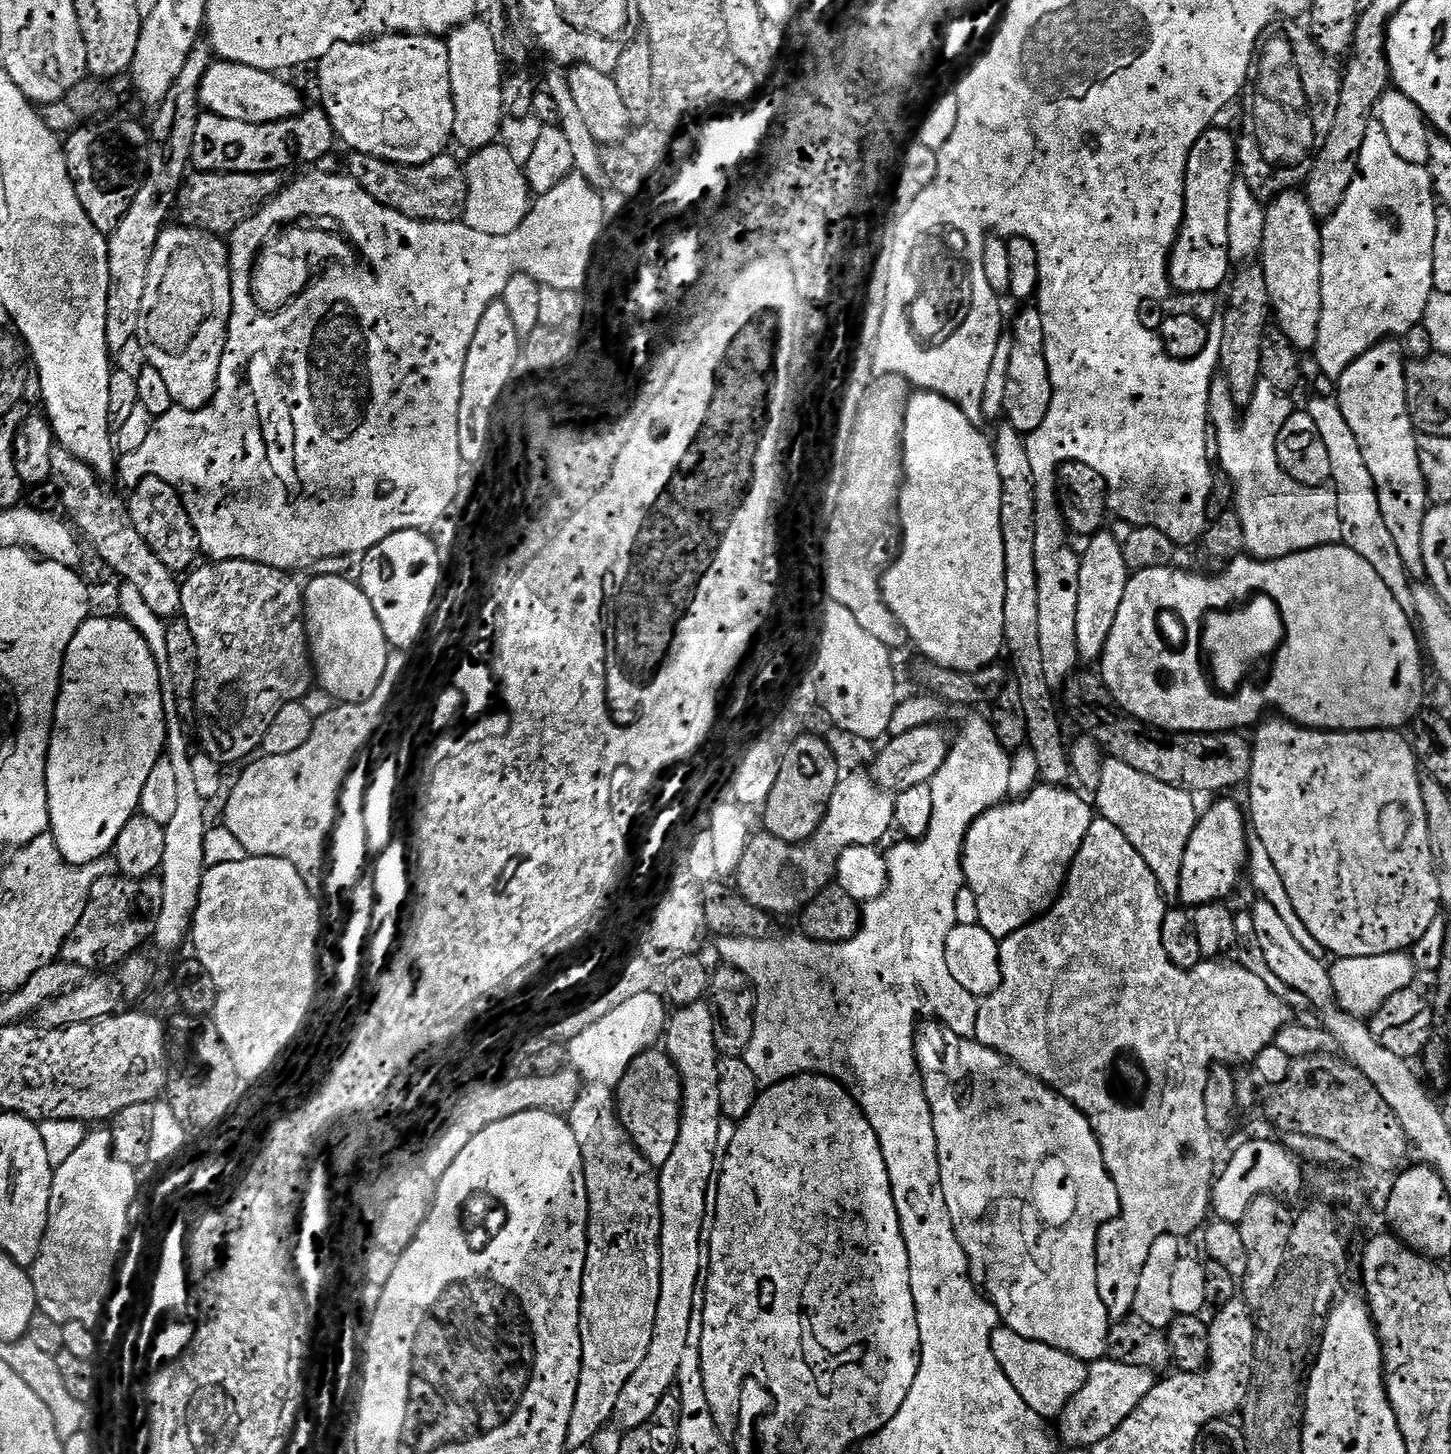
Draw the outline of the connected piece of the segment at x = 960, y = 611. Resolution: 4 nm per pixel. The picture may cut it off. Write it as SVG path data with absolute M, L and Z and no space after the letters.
M917 391L916 396L907 397L903 405L904 431L902 433L902 483L900 485L900 527L902 529L902 543L899 553L892 565L884 573L882 591L886 606L896 616L896 621L908 631L909 641L921 648L927 659L942 667L952 668L958 672L974 672L989 664L997 663L996 656L1005 651L1004 631L1002 630L1002 606L1006 602L1006 578L1000 577L1000 560L1004 556L1002 550L1002 482L998 478L996 465L996 449L993 441L983 436L981 429L971 424L966 415L954 402L936 392Z

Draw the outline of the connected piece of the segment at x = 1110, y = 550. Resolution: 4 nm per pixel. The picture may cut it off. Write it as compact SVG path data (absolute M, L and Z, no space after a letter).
M1101 530L1087 541L1082 550L1078 570L1078 622L1076 623L1076 645L1081 661L1099 661L1106 650L1106 638L1118 618L1118 606L1122 606L1122 594L1126 594L1130 575L1124 557L1124 546L1115 540L1111 531Z

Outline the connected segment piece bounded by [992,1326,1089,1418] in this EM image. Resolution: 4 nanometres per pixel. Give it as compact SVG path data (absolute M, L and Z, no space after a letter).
M998 1327L992 1335L994 1358L998 1358L998 1366L1006 1370L1006 1378L1010 1378L1014 1390L1022 1394L1022 1402L1034 1410L1034 1414L1045 1418L1059 1417L1064 1407L1086 1386L1089 1365L1085 1361L1074 1358L1074 1354L1066 1354L1060 1348L1046 1346L1046 1342L1038 1342L1030 1338L1022 1338L1022 1334L1014 1334L1014 1330Z

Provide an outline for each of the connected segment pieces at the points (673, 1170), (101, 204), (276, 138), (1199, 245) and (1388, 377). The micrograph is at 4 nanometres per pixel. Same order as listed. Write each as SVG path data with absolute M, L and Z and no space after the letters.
M701 1002L676 1008L673 1013L667 1021L662 1044L680 1075L684 1095L680 1103L680 1133L678 1146L674 1146L670 1159L658 1169L662 1210L662 1286L658 1290L658 1318L654 1318L654 1342L650 1342L650 1351L646 1353L642 1366L638 1366L626 1381L622 1394L618 1394L614 1420L624 1430L642 1426L642 1422L654 1414L665 1394L677 1387L678 1370L684 1366L686 1341L690 1338L694 1294L702 1291L702 1277L706 1272L710 1193L714 1188L718 1153L722 1148L722 1102L718 1102L718 1066L722 1057L714 1038L715 1011L711 1003Z
M101 118L85 123L84 127L67 133L63 141L64 157L78 202L82 202L86 218L90 218L90 222L105 234L113 232L118 222L122 222L148 173L149 129L145 125L143 128L136 120L116 119Z
M315 106L305 107L304 111L299 112L296 116L291 116L285 120L279 120L278 122L266 122L265 124L255 124L254 122L238 122L234 118L222 118L216 116L212 112L204 112L198 118L198 126L194 126L194 146L192 147L192 158L190 161L191 167L197 172L279 172L283 173L284 168L292 168L295 164L308 164L304 166L316 166L320 159L327 154L332 148L332 143L337 143L338 137L336 131L332 128L330 118L325 114L323 107Z
M1213 126L1207 128L1200 135L1198 142L1194 142L1194 150L1190 150L1190 158L1186 162L1186 178L1184 179L1184 217L1180 233L1172 247L1172 255L1168 257L1168 279L1175 291L1177 288L1180 292L1212 292L1215 288L1223 289L1229 279L1230 186L1238 179L1237 147L1238 140L1233 133L1231 136L1226 129Z
M1395 339L1376 344L1340 375L1334 399L1340 405L1350 430L1354 430L1354 438L1358 438L1362 458L1378 490L1382 518L1386 518L1386 526L1398 546L1398 554L1402 554L1409 577L1420 582L1425 579L1422 526L1430 501L1422 478L1422 466L1418 462L1418 433L1412 425L1406 402L1405 363L1406 357Z

